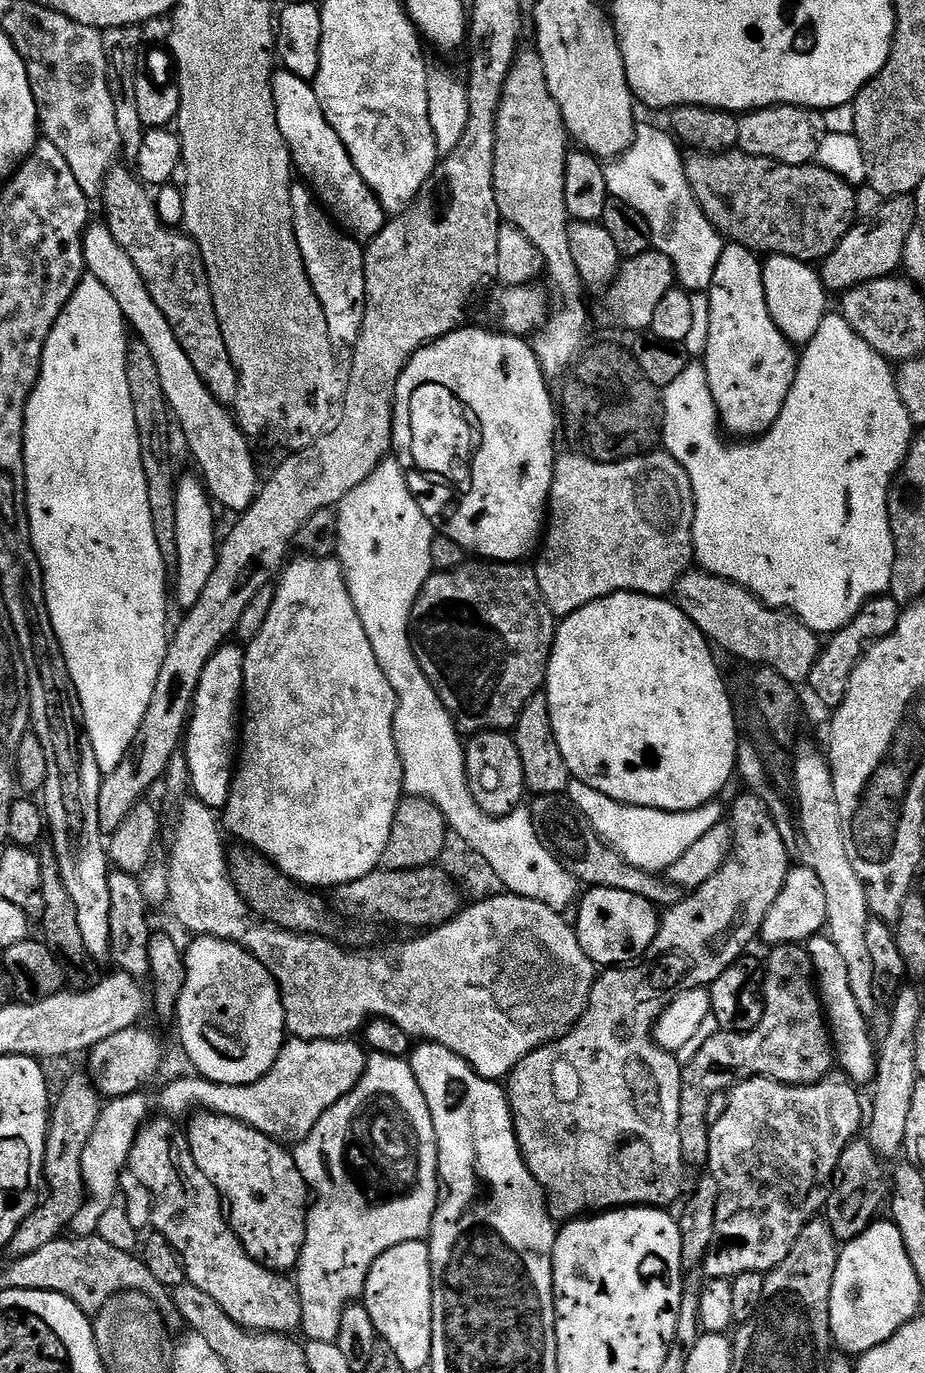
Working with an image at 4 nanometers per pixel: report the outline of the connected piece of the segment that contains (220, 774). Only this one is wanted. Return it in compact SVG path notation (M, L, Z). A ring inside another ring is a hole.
M226 642L212 655L210 662L206 662L182 740L182 751L190 770L191 795L213 810L227 808L232 793L234 765L238 760L238 721L242 716L244 694L244 653L239 643Z

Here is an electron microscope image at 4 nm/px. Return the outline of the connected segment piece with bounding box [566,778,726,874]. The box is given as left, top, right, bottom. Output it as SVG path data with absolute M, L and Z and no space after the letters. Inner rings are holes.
M575 778L569 779L566 795L569 800L574 802L574 806L578 806L578 810L582 810L582 814L590 822L592 829L623 860L630 862L630 866L634 866L638 870L646 870L657 874L667 873L668 868L674 866L674 862L678 862L678 858L682 858L682 854L686 854L686 850L690 850L690 846L694 846L694 842L698 842L698 838L703 838L709 830L714 830L714 826L721 824L726 816L726 808L723 808L720 802L703 804L698 806L698 810L690 810L689 812L667 812L657 808L630 806L629 804L618 802L614 798L606 798L606 794L586 786L581 780Z

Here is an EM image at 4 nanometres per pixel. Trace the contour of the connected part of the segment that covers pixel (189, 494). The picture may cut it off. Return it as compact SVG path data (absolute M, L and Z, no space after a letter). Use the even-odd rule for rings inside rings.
M199 475L179 477L176 486L176 509L178 510L178 538L176 539L176 563L174 565L174 600L187 610L198 602L210 574L214 574L218 536L216 540L216 516L212 513L214 501L204 487Z

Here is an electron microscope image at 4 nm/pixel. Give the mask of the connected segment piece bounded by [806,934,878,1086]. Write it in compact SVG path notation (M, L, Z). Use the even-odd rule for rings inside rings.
M817 934L806 944L812 959L814 983L818 989L820 1006L824 1010L824 1019L828 1021L828 1031L832 1033L832 1046L838 1068L853 1084L863 1086L876 1074L877 1045L872 1044L870 1021L862 1014L862 1006L858 1006L858 998L854 998L854 990L850 990L850 978L846 974L846 962L838 951L838 946L827 934Z

